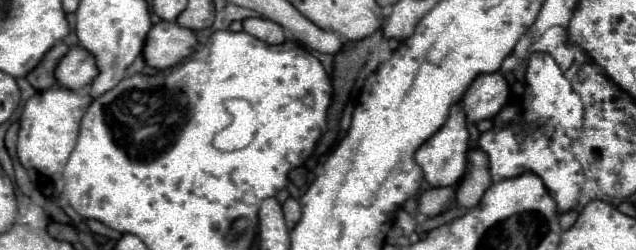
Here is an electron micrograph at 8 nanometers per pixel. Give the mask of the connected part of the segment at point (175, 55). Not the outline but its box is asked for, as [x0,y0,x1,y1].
[143,22,197,70]

